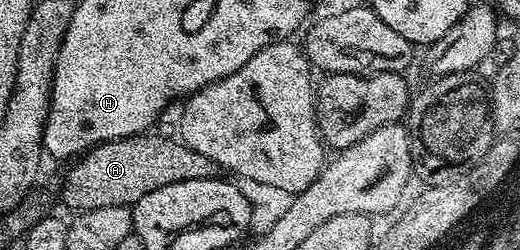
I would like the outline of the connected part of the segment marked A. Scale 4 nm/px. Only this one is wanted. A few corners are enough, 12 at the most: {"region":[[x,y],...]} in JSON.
{"region":[[180,139],[109,140],[61,188],[77,212],[129,208],[159,186],[214,179]]}

